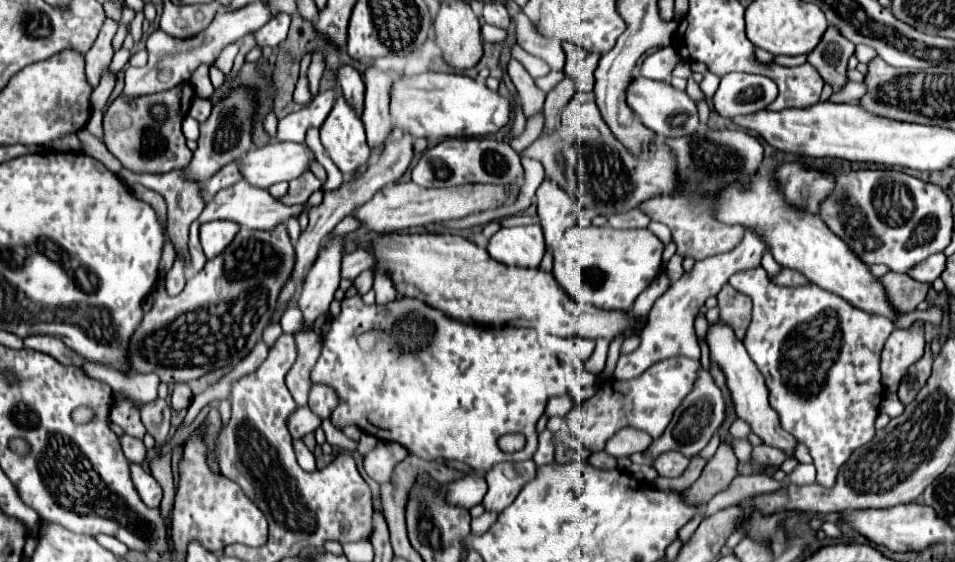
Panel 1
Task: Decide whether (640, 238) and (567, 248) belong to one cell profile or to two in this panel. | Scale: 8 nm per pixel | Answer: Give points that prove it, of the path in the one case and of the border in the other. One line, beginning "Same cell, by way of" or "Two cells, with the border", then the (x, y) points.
Same cell, by way of (567, 250)

